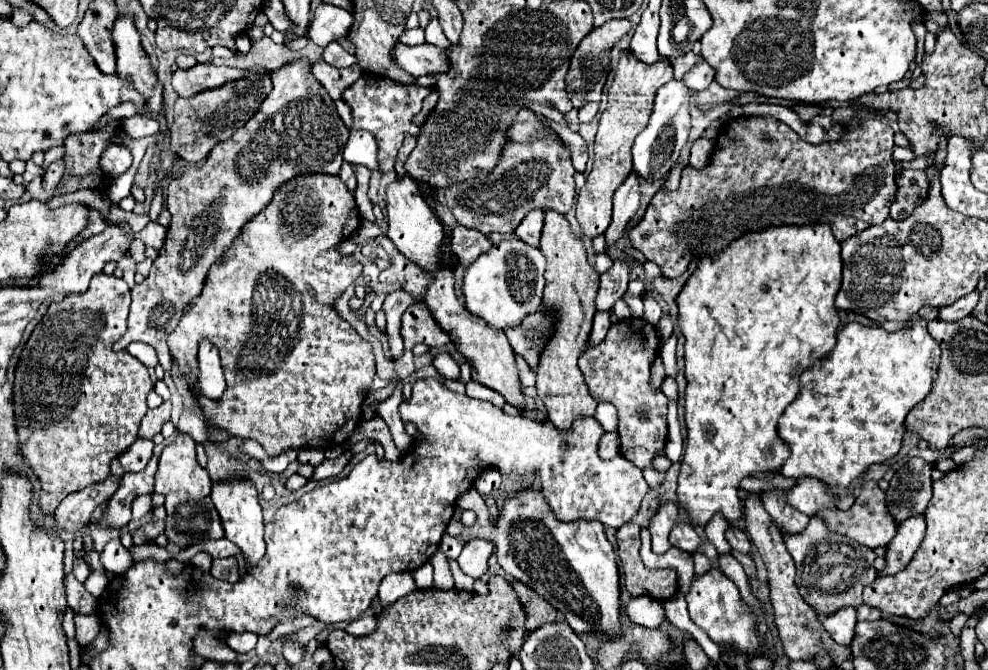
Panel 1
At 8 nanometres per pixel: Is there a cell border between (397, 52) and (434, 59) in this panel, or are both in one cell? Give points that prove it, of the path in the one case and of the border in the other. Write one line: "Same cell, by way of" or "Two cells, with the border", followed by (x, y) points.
Same cell, by way of (432, 56)

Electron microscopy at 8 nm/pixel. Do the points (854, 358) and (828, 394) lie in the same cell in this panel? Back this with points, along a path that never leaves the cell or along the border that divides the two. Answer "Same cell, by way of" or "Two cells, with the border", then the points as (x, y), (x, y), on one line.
Same cell, by way of (838, 373)

